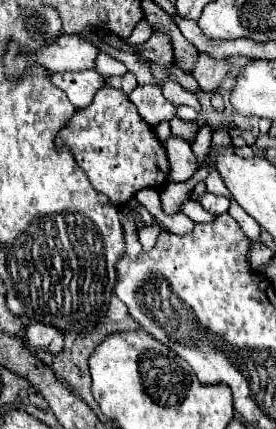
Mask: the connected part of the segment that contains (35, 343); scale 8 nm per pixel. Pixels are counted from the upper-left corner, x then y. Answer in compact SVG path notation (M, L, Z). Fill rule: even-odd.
M29 324L25 328L25 344L29 350L49 350L49 352L61 352L63 350L63 340L65 332L57 332L57 328L51 328L47 324Z

